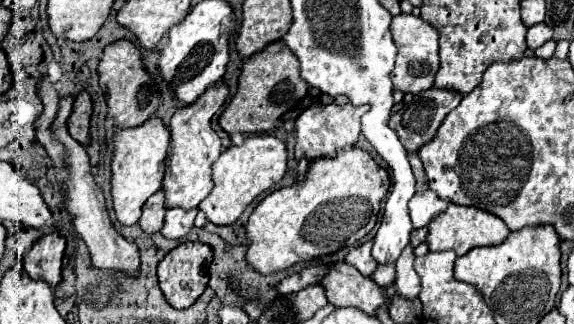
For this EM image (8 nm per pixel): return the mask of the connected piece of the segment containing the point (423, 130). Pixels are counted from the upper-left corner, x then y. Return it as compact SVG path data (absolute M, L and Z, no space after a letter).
M426 90L414 96L410 104L390 118L390 128L398 134L402 146L410 154L418 154L420 146L436 136L442 120L460 104L462 96L450 90Z

